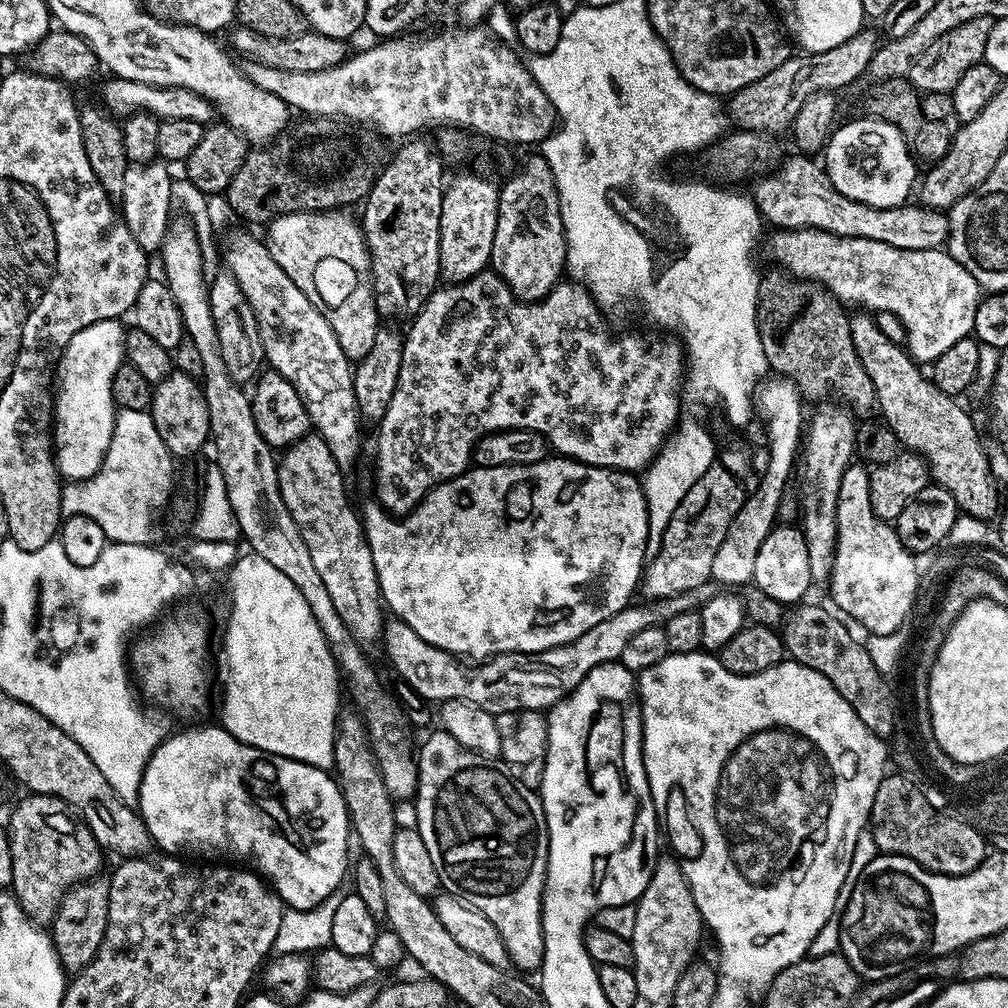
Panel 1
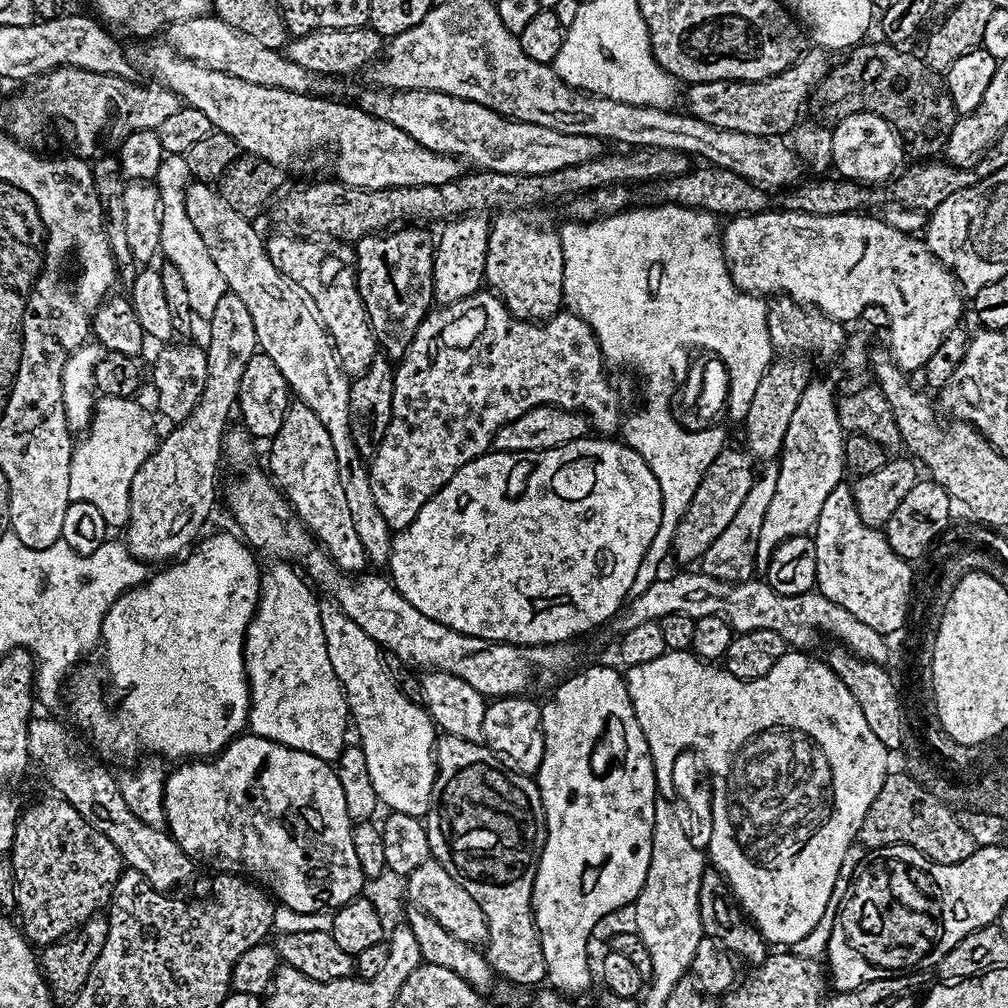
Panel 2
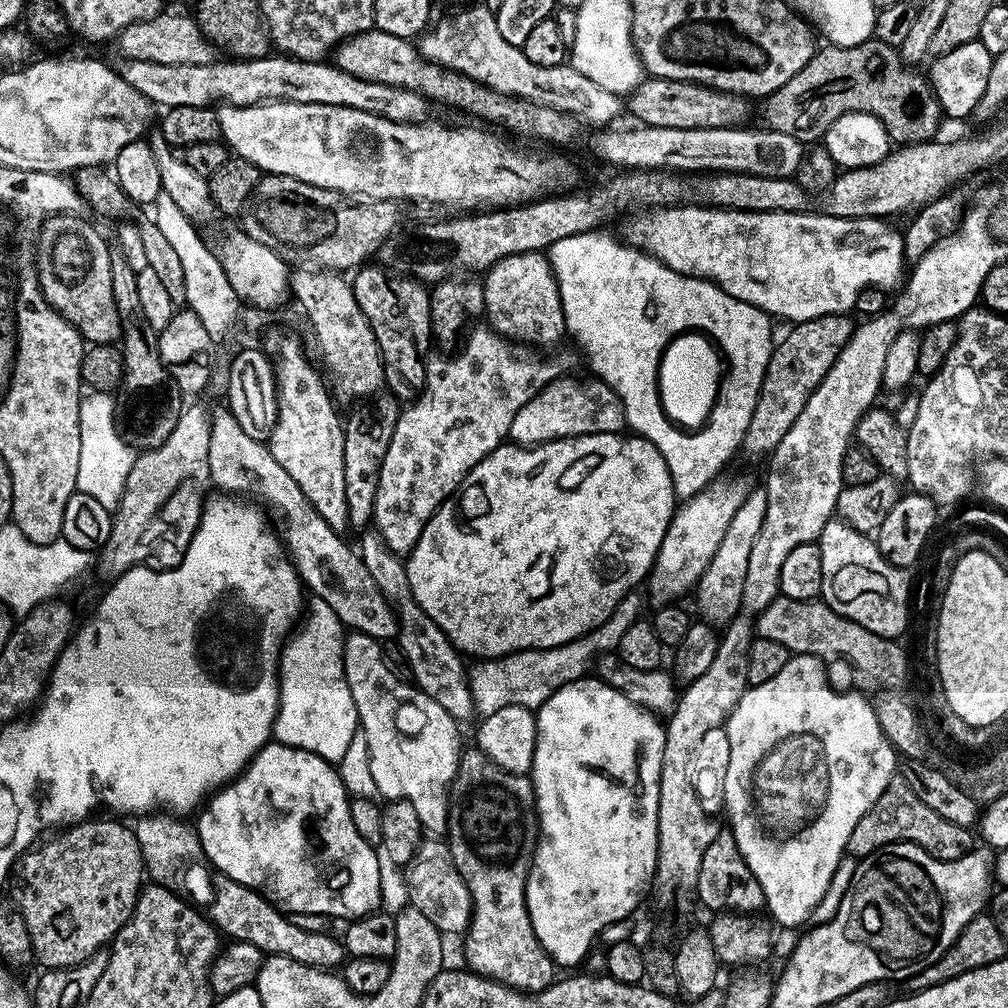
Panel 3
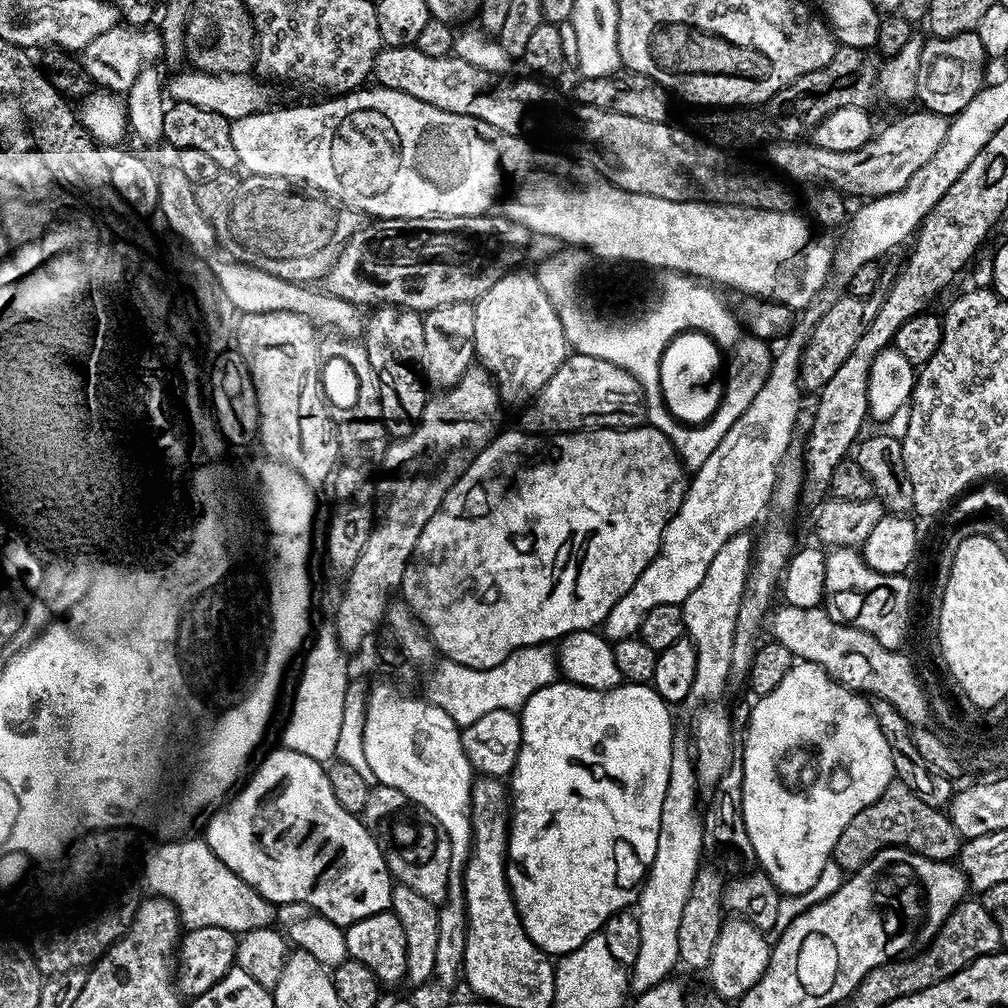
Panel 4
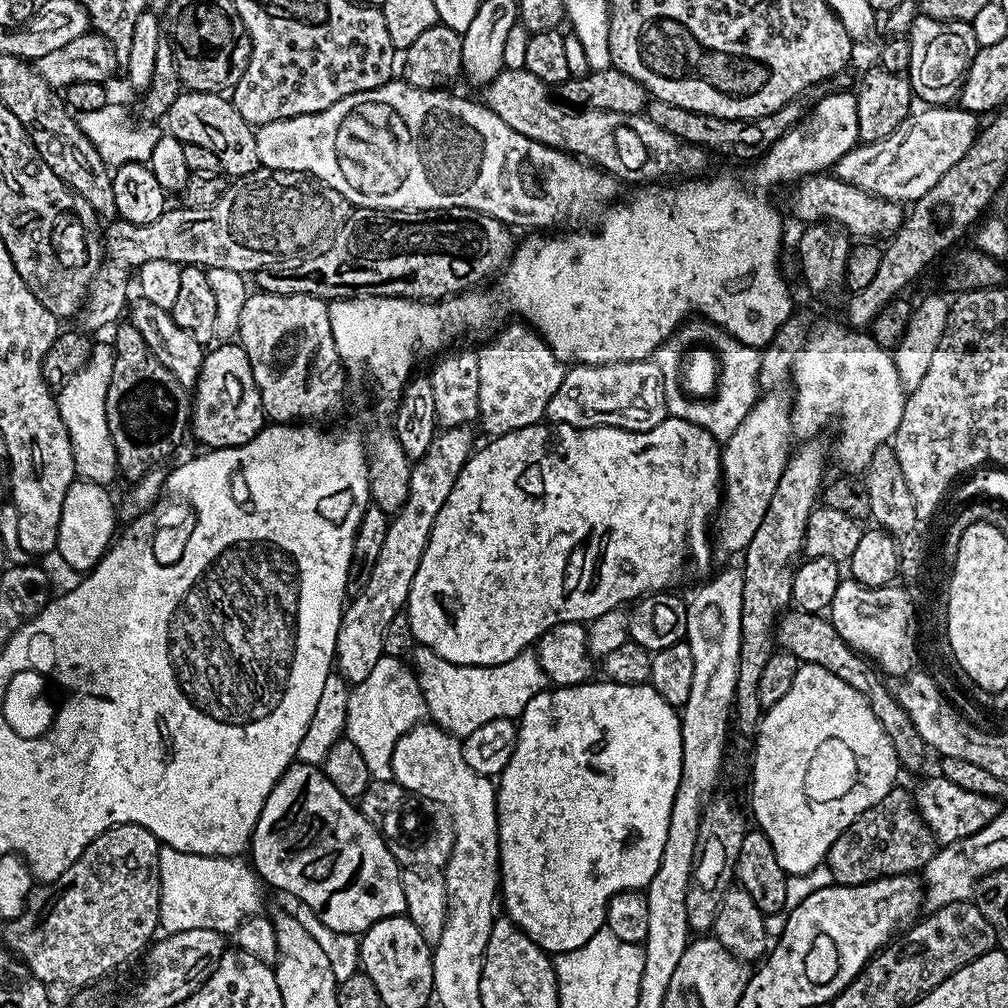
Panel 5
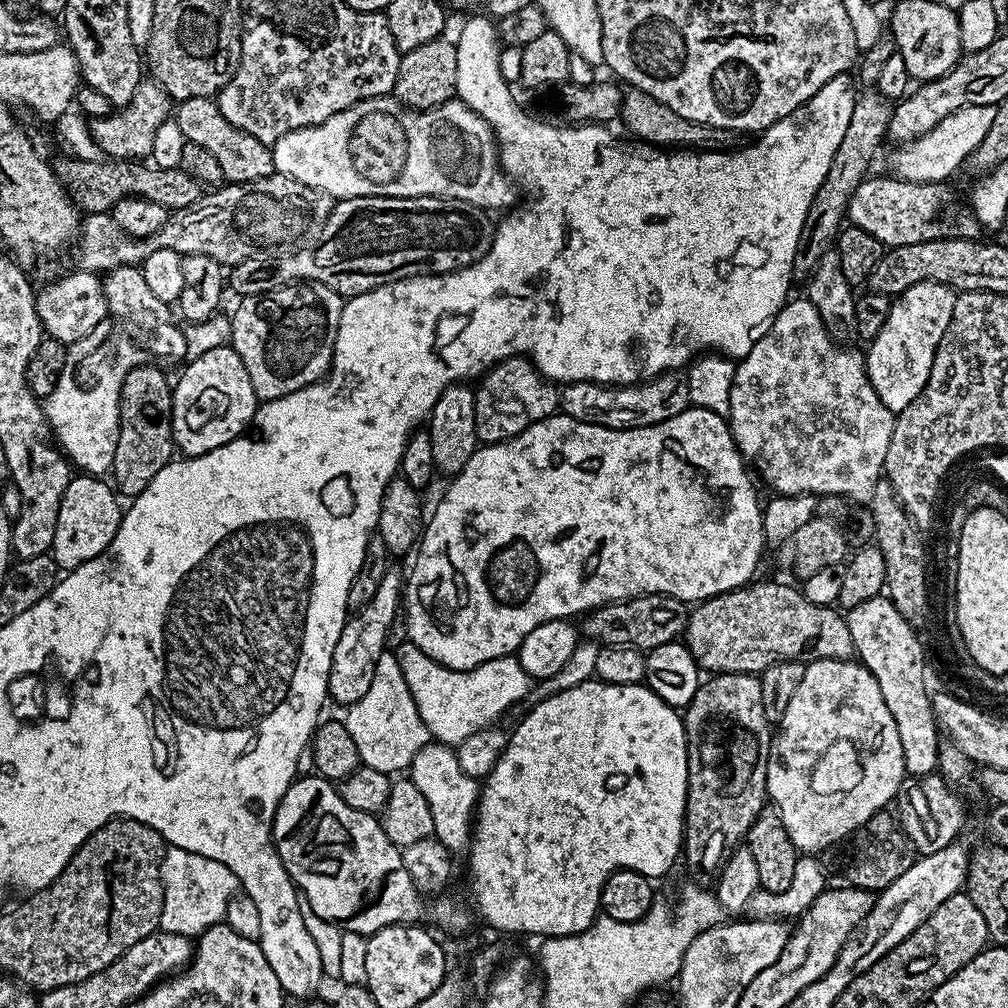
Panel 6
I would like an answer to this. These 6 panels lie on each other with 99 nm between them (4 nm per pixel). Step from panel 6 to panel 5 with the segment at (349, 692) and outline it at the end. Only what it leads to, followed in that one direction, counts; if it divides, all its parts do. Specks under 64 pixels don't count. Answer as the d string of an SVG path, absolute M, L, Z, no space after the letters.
M468 426L443 429L434 442L430 442L430 450L426 450L424 457L412 464L410 494L400 511L388 521L386 542L382 542L382 550L378 550L378 562L374 562L370 582L366 582L366 590L362 590L362 594L355 596L345 607L340 618L334 668L349 685L364 682L370 670L386 654L384 639L388 636L388 627L399 612L401 615L405 611L410 586L414 582L414 574L418 574L418 562L422 562L434 522L446 498L450 498L450 490L458 474L474 451L472 430Z

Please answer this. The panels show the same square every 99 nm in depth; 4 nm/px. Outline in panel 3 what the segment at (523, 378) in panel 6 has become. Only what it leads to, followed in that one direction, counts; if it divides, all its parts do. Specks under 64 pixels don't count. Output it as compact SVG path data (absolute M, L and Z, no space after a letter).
M545 253L510 254L489 268L483 281L484 316L497 334L540 350L565 339L564 311L558 282Z

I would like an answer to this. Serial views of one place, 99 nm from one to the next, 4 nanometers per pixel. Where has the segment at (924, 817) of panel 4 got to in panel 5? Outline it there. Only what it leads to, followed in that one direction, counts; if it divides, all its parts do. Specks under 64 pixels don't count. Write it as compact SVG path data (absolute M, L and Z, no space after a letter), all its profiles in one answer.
M893 786L870 810L866 810L830 846L826 865L833 881L846 886L858 886L874 882L883 876L906 876L919 873L934 858L936 835L926 826L916 808L916 801L911 791Z

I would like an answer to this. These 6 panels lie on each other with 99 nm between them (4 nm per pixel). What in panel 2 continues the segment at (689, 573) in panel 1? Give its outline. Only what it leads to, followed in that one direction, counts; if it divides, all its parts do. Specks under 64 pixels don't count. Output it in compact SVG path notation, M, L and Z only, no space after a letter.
M776 358L768 365L766 374L762 374L762 382L758 382L758 390L750 401L750 410L746 410L746 418L742 422L744 428L744 444L748 452L731 452L725 450L710 462L706 474L702 474L702 482L698 482L698 490L694 490L694 498L690 498L690 506L686 514L682 514L682 522L678 522L678 530L674 534L671 555L676 556L680 566L692 566L703 561L706 550L730 526L734 514L738 514L738 506L742 506L746 494L750 494L750 486L754 479L752 473L752 456L764 462L772 462L779 457L786 430L790 426L790 417L798 402L802 402L802 394L808 389L813 379L812 372L804 358Z

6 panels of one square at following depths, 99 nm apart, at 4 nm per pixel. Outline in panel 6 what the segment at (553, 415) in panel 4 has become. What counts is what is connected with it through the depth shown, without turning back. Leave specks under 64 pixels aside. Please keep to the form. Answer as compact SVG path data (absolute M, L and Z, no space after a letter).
M669 370L652 380L631 386L595 384L589 380L565 384L560 388L559 411L578 422L607 428L645 428L666 422L690 407L688 382L683 375Z

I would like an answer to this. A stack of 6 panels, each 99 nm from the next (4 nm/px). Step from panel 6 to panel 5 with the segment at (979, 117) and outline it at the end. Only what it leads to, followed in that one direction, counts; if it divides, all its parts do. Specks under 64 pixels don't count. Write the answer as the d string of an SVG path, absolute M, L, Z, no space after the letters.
M928 106L913 111L898 129L874 143L861 143L834 165L834 174L850 185L875 196L912 204L954 166L973 145L978 132L977 115L959 106Z

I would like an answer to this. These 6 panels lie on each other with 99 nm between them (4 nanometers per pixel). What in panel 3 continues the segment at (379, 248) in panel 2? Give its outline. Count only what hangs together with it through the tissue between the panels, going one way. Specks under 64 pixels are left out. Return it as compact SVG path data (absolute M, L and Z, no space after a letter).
M384 266L368 267L361 267L353 275L357 276L351 277L352 293L362 314L366 314L366 322L370 322L374 330L374 338L384 363L387 391L401 402L411 402L424 391L424 379L428 373L428 347L434 344L430 322L430 292L421 281L413 280L407 274Z

